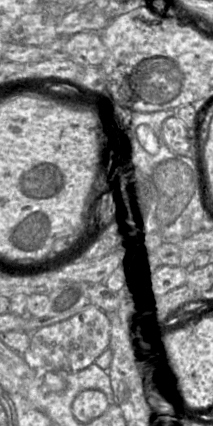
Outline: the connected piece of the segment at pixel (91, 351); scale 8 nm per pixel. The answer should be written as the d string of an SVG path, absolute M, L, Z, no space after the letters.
M89 303L70 318L39 328L30 336L30 347L23 354L30 366L36 370L73 373L94 364L109 348L110 322L104 311Z

